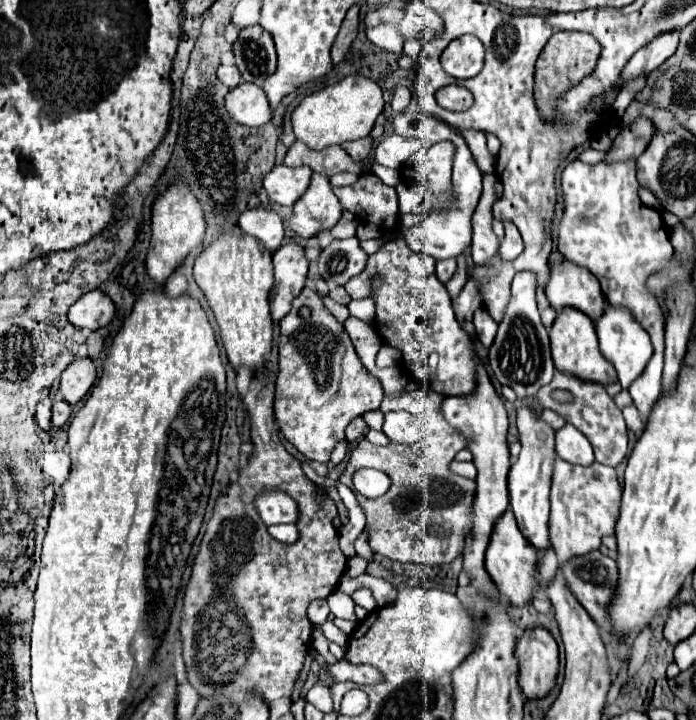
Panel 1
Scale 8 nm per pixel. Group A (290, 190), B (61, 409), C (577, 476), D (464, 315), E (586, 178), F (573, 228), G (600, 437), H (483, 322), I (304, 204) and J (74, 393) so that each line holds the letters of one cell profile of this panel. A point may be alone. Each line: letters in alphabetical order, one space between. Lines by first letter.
A
B
C
D
E F
G
H
I
J

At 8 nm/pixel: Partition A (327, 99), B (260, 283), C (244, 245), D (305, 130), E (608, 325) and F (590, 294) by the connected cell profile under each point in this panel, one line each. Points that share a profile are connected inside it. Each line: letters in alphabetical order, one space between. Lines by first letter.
A D
B C
E
F

